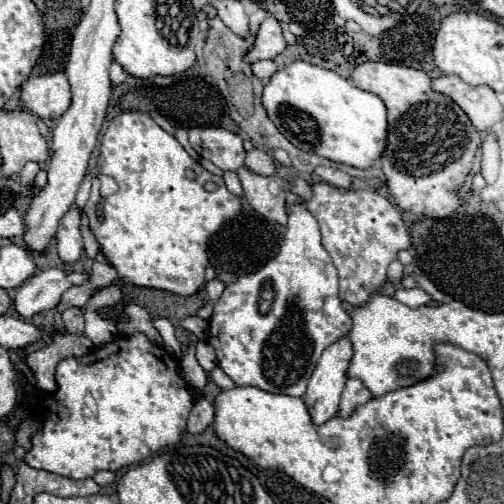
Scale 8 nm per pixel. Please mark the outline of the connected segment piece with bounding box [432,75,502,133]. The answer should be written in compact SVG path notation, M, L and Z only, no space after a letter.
M442 75L434 79L432 87L434 91L444 93L452 101L456 101L480 133L488 131L494 123L502 119L502 105L496 93L486 85L472 87L456 75Z

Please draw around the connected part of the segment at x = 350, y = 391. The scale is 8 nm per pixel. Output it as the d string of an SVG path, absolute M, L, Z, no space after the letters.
M350 377L346 383L346 389L342 393L342 401L340 401L340 417L348 417L358 405L366 403L372 399L370 389L356 377Z

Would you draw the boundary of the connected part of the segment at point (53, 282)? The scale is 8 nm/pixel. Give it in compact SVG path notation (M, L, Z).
M56 267L36 273L26 283L22 283L22 287L18 287L14 295L14 309L26 319L40 311L54 309L64 291L74 285L86 285L88 279L88 273L64 271Z

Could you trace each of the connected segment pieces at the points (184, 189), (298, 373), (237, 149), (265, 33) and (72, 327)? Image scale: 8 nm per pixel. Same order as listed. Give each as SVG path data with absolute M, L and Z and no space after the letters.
M124 111L110 121L100 143L98 165L104 175L116 179L118 191L104 199L104 219L100 221L96 213L96 203L100 201L100 181L94 177L84 213L90 219L90 229L100 243L100 251L116 267L120 279L140 287L164 289L176 295L194 295L204 285L208 239L222 227L224 221L240 213L240 199L226 189L222 177L204 171L204 167L182 149L176 137L168 135L148 113L140 111Z
M290 195L286 199L286 213L288 225L278 255L262 269L242 275L236 283L226 285L222 297L214 303L214 313L208 321L208 343L216 351L218 367L222 367L236 385L252 385L268 393L302 397L322 351L336 339L350 333L352 319L342 309L342 301L338 297L338 271L320 243L318 221L310 215L300 197Z
M194 127L188 131L192 149L210 159L222 171L236 171L244 165L242 137L222 127Z
M268 17L260 25L260 31L256 35L256 43L248 51L246 61L256 63L260 59L274 59L284 49L286 49L286 41L284 41L284 35L282 35L282 25L274 17Z
M70 307L62 313L62 321L64 321L64 327L66 331L70 331L72 335L78 335L82 333L82 327L84 327L84 319L82 319L82 311L78 307Z

